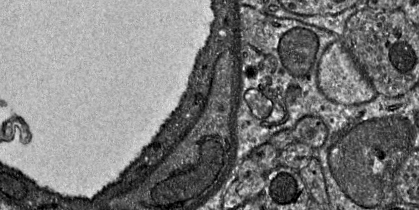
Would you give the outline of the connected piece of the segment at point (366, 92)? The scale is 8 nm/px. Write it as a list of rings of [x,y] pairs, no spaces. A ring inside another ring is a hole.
[[[342,40],[324,51],[318,66],[318,86],[328,99],[344,105],[370,102],[377,95]]]

